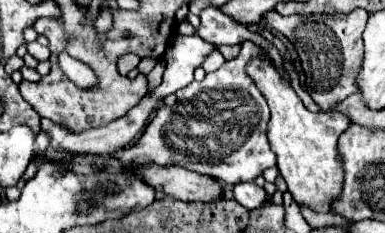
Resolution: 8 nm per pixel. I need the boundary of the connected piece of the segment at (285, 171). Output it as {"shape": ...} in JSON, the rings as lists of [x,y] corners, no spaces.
{"shape":[[[262,47],[260,55],[254,55],[250,59],[248,77],[260,87],[260,93],[264,95],[268,107],[270,107],[270,121],[268,121],[268,143],[272,145],[272,151],[276,153],[276,167],[280,175],[284,177],[288,191],[292,193],[294,201],[298,205],[306,205],[314,211],[330,211],[332,199],[340,195],[344,171],[340,167],[338,157],[338,137],[344,129],[348,129],[350,121],[342,113],[312,113],[308,111],[296,91],[290,87],[290,83],[282,77],[278,67],[274,65],[270,53],[266,47]]]}

